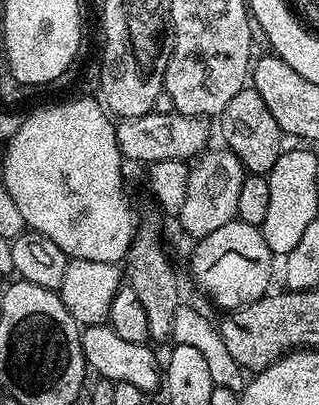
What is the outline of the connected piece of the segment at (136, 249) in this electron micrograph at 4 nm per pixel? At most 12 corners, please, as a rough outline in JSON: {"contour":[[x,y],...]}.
{"contour":[[157,212],[137,222],[124,277],[167,340],[180,304],[178,273]]}

